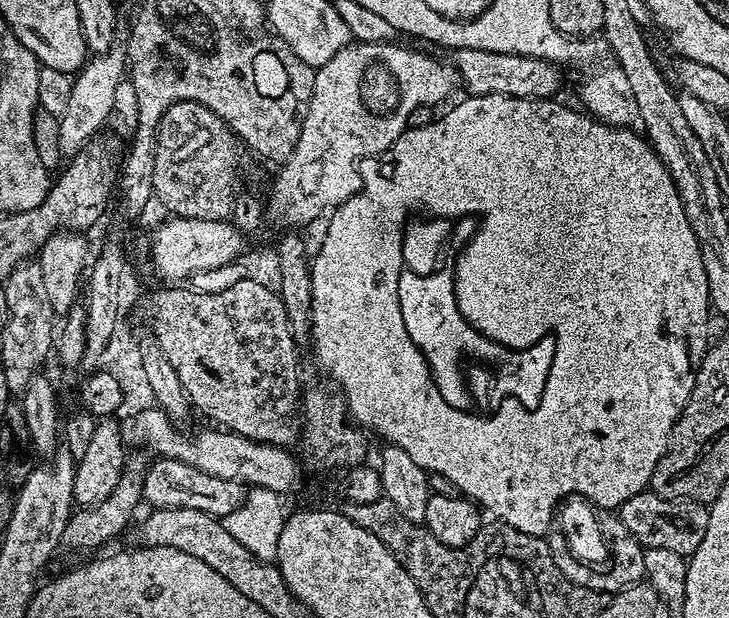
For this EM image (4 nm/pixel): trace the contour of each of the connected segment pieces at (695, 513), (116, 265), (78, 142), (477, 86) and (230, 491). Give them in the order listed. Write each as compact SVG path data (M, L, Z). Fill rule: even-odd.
M645 490L621 504L618 517L644 548L674 550L674 554L685 558L691 557L702 546L702 538L706 538L708 508L699 500L669 500L667 496Z
M120 230L112 231L106 238L95 262L91 263L86 286L90 290L87 304L88 324L86 326L86 342L81 369L91 374L100 368L100 357L104 348L111 345L112 336L118 324L118 316L122 310L130 309L140 298L140 282L134 274L131 264L126 260L124 250L124 234Z
M115 43L106 52L93 55L73 79L70 101L66 110L58 118L59 148L68 158L76 155L95 136L93 136L115 113L118 86L127 77L128 47L123 43Z
M455 49L450 60L456 70L463 91L469 96L486 94L506 94L514 98L527 100L547 100L557 95L560 88L561 69L548 60L539 60L533 56L502 54L490 50Z
M159 457L145 469L143 492L145 503L157 508L184 508L202 510L217 518L234 512L245 501L245 485L237 480L210 475L190 464L176 459Z

